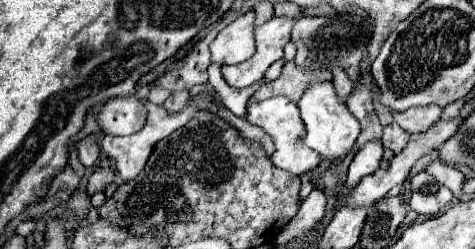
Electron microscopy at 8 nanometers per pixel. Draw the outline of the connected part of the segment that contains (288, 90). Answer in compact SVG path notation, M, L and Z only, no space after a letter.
M287 62L283 66L283 72L277 80L263 84L255 94L253 94L253 102L271 98L271 96L287 96L293 102L297 102L301 98L301 94L305 92L305 88L313 82L323 82L323 80L331 80L331 72L327 70L301 70L295 66L295 62Z

